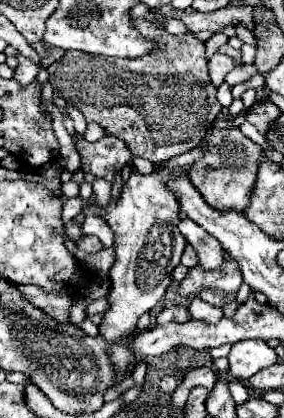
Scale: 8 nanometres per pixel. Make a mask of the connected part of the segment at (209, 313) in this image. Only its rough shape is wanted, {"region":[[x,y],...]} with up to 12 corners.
{"region":[[199,297],[191,301],[189,311],[197,321],[217,323],[221,308],[211,307]]}

